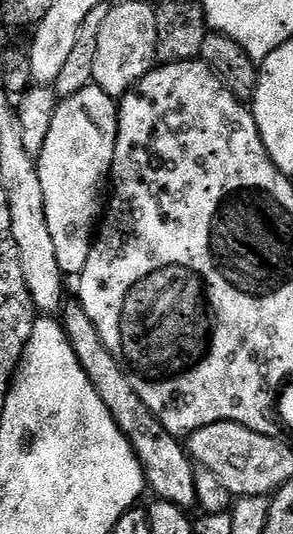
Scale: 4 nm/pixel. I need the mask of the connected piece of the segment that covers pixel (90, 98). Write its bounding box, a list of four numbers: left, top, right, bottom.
[36,86,118,278]

